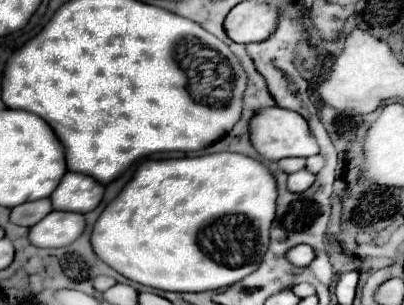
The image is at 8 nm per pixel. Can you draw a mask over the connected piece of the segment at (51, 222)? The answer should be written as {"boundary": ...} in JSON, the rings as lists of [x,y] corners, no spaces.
{"boundary":[[[52,211],[40,223],[30,227],[30,243],[36,247],[58,247],[58,243],[74,243],[86,229],[82,213]]]}

